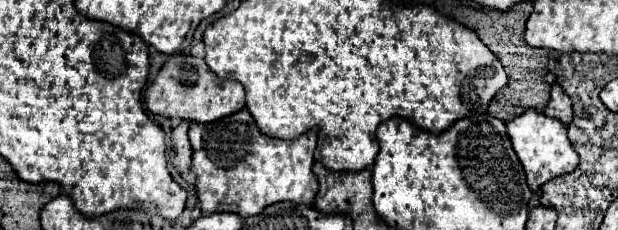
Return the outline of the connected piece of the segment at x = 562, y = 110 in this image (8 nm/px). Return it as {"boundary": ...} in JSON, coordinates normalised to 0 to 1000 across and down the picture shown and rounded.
{"boundary":[[[903,361],[893,370],[893,422],[880,474],[880,500],[906,517],[913,543],[919,543],[926,526],[926,439]]]}

